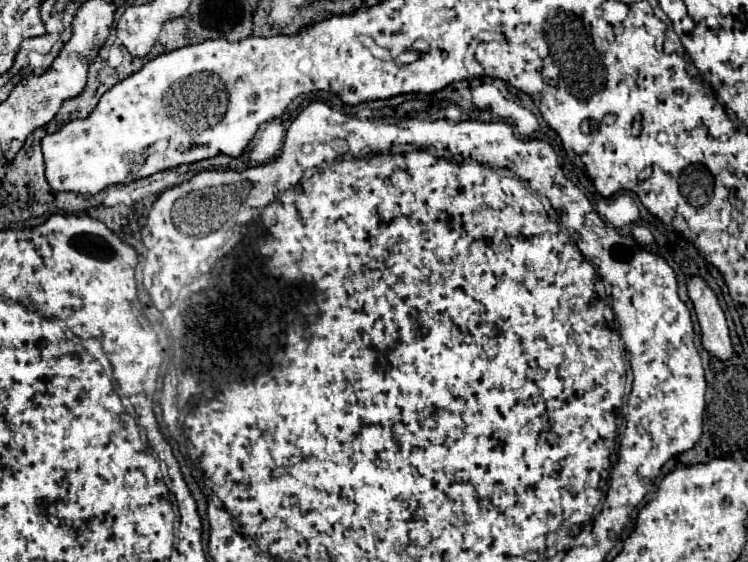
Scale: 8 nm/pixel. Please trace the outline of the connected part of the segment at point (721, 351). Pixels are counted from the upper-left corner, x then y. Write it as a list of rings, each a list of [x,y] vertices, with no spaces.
[[[690,277],[688,295],[694,303],[696,317],[702,329],[700,335],[704,349],[716,355],[718,359],[730,359],[732,343],[728,335],[728,325],[714,291],[708,287],[708,283],[702,277]]]

